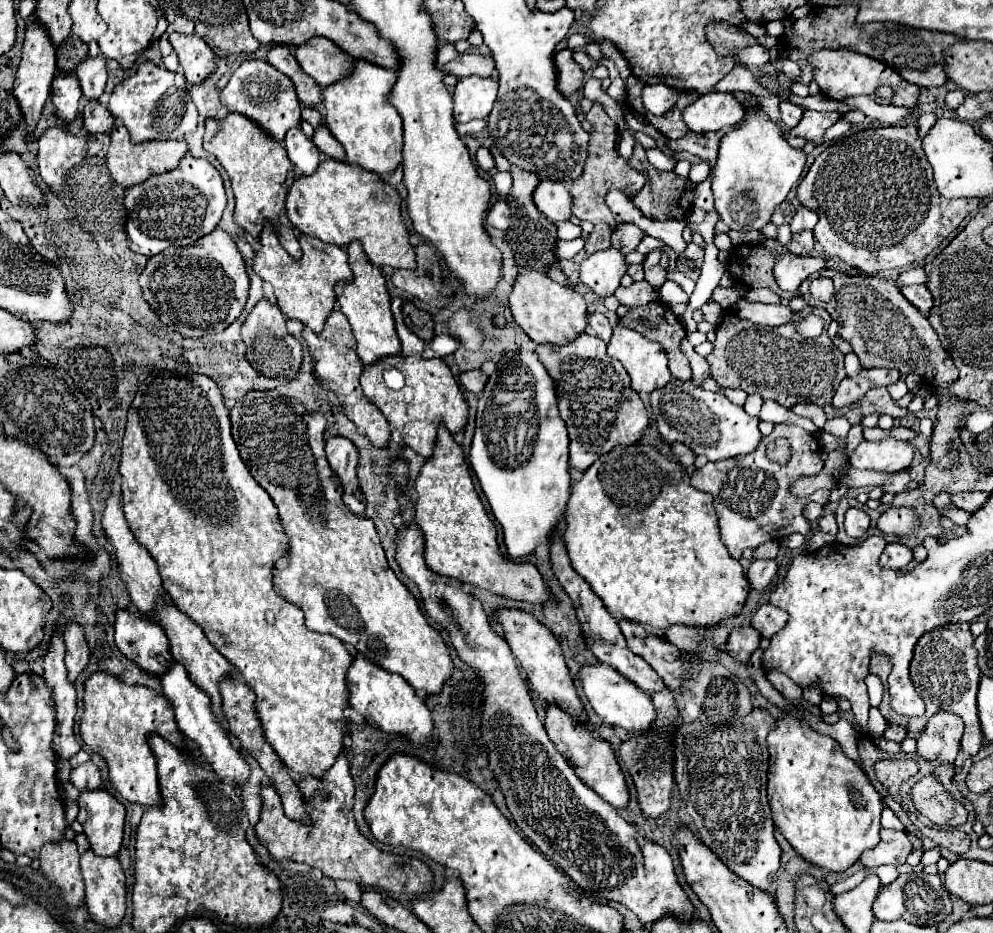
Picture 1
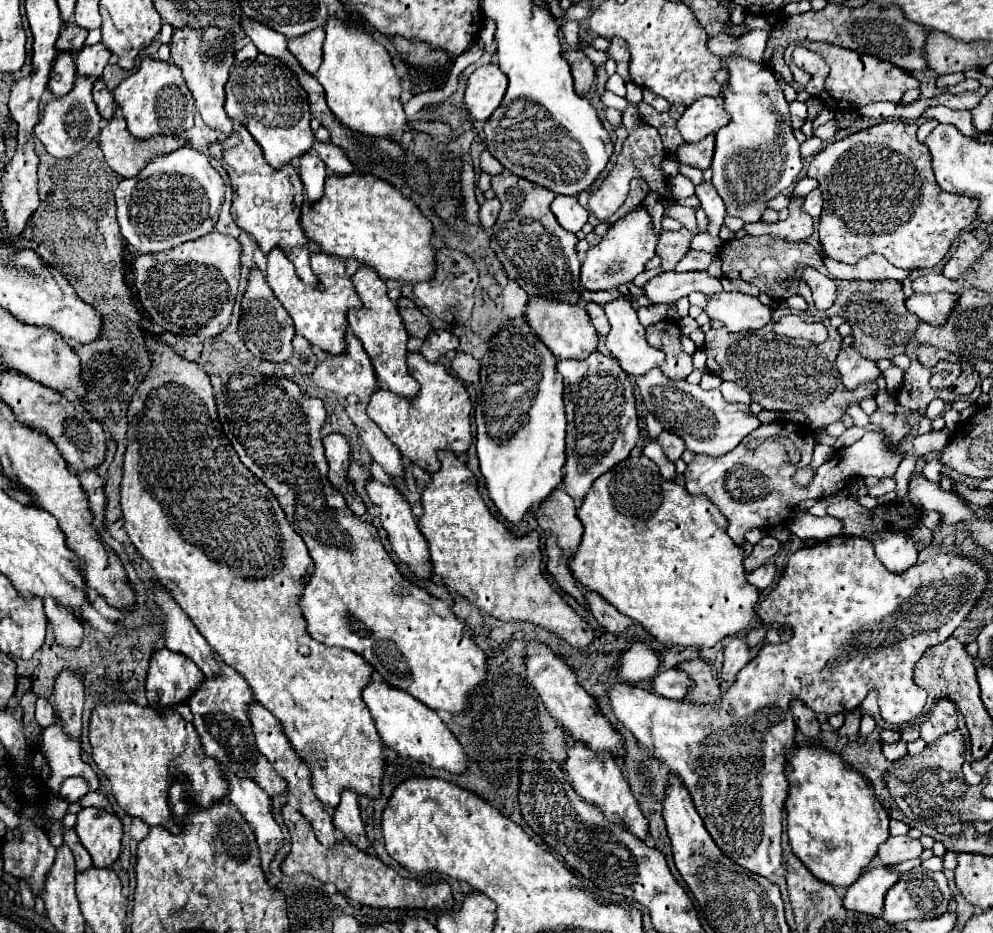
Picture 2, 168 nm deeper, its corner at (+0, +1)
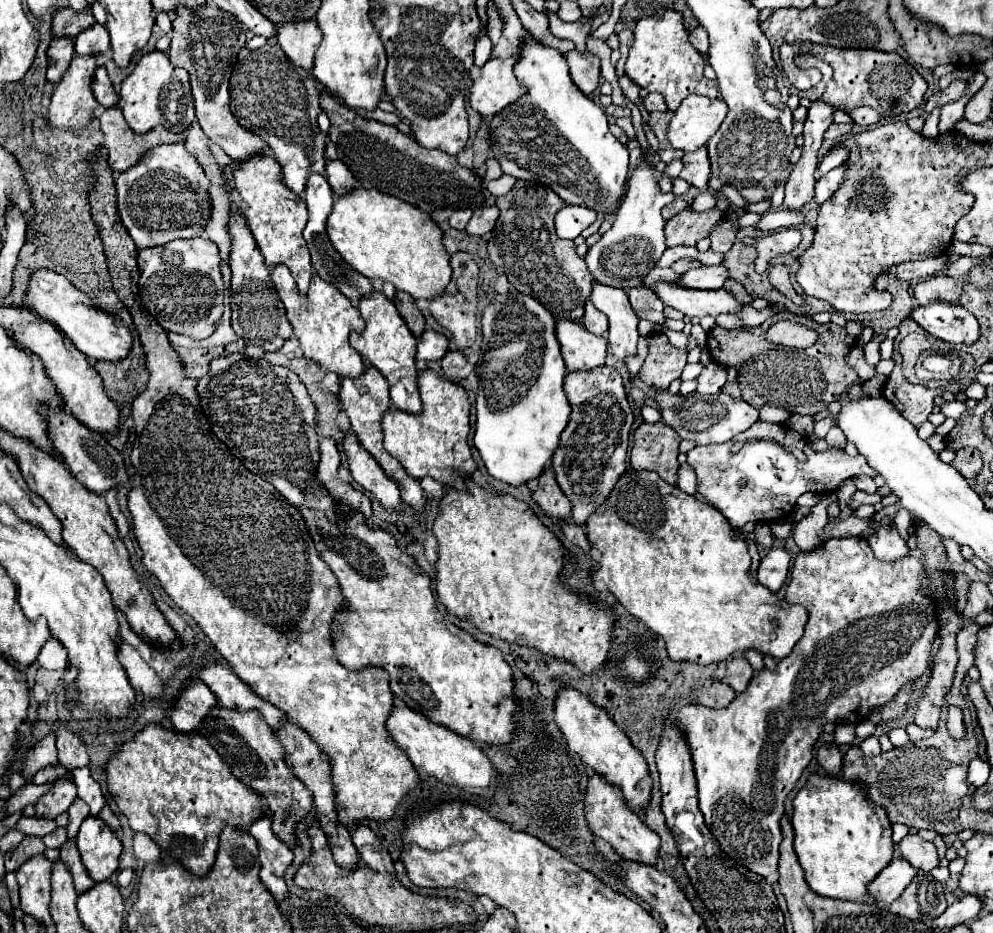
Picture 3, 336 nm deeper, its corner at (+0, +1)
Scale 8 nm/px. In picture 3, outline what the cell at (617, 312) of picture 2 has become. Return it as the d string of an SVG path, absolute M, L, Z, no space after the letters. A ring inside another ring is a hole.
M593 281L591 303L609 319L609 347L617 359L637 353L637 315L623 289L607 287Z

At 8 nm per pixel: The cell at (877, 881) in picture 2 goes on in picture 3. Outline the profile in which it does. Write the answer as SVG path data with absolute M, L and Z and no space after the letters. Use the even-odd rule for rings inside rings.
M893 859L891 865L885 867L885 871L881 871L881 875L877 875L873 883L869 883L869 893L879 905L889 905L905 891L915 875L917 869L909 861Z

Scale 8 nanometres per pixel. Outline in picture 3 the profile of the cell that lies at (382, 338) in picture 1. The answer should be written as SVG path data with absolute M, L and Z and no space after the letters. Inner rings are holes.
M373 291L373 295L367 295L359 303L359 313L365 321L363 333L353 333L351 335L351 347L369 361L369 365L377 367L385 379L389 381L391 389L391 401L393 407L411 415L421 413L421 399L419 399L419 389L417 389L417 367L415 367L415 337L411 331L405 327L405 321L397 313L395 305L383 295Z

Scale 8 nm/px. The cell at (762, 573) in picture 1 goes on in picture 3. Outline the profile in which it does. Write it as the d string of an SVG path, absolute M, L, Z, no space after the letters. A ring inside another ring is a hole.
M771 547L767 555L761 559L761 565L757 571L759 583L771 589L773 593L777 593L783 587L787 573L789 573L789 553L785 549Z

